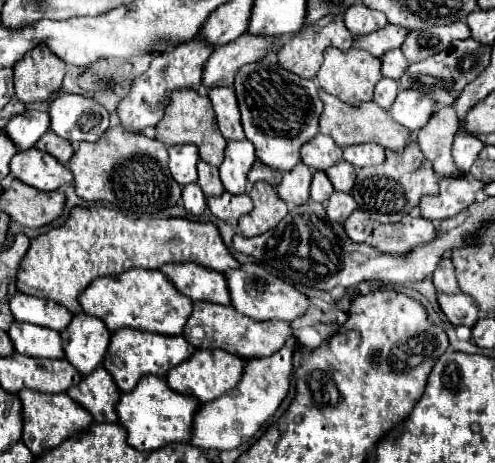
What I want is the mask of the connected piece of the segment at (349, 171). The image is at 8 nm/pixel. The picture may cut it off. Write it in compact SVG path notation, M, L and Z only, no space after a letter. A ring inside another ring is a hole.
M338 161L338 165L332 165L324 173L328 175L328 179L332 181L332 185L334 185L336 191L344 191L344 193L352 191L356 173L354 173L354 167L348 161Z

